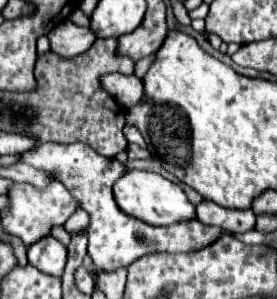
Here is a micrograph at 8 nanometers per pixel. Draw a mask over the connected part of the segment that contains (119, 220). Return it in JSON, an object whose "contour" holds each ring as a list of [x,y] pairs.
{"contour":[[[41,144],[39,148],[33,148],[23,154],[21,162],[39,168],[49,170],[59,176],[59,180],[71,190],[71,194],[81,200],[83,210],[91,216],[89,226],[89,256],[93,258],[95,266],[101,272],[113,272],[117,268],[131,266],[137,258],[155,254],[155,252],[171,252],[171,254],[191,254],[199,252],[205,246],[211,246],[219,236],[223,236],[221,228],[205,226],[199,220],[187,222],[187,224],[169,224],[169,226],[151,226],[137,218],[125,216],[121,208],[117,206],[113,198],[113,184],[125,174],[125,164],[121,164],[115,158],[105,158],[93,148],[85,144]]]}

